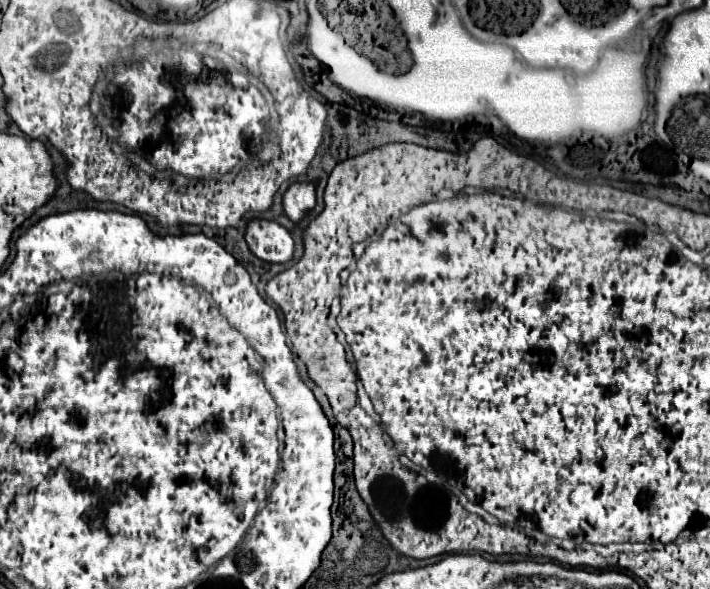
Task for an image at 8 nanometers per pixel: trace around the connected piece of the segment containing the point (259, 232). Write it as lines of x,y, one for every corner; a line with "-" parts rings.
251,219
245,227
251,253
269,263
287,263
293,257
293,239
285,227
267,219

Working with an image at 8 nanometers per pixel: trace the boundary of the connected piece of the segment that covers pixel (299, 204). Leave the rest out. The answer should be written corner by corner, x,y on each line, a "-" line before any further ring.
293,183
283,193
283,211
293,223
301,221
301,217
313,207
315,207
313,183

